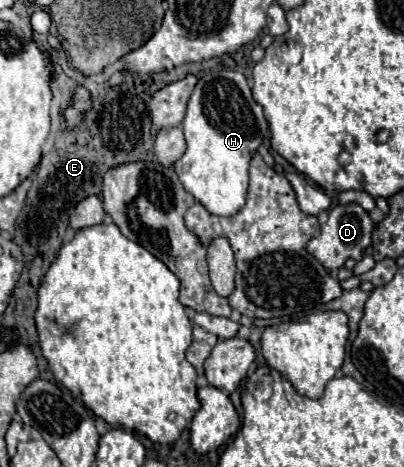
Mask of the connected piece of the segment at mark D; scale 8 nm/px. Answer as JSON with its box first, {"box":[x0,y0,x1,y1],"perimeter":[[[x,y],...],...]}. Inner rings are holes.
{"box":[308,203,376,269],"perimeter":[[[356,203],[348,205],[336,205],[330,211],[328,221],[322,225],[322,231],[318,237],[312,237],[308,243],[308,251],[326,267],[326,269],[338,269],[346,263],[346,259],[360,261],[364,257],[364,251],[372,245],[372,233],[376,225],[370,219],[370,215]]]}

